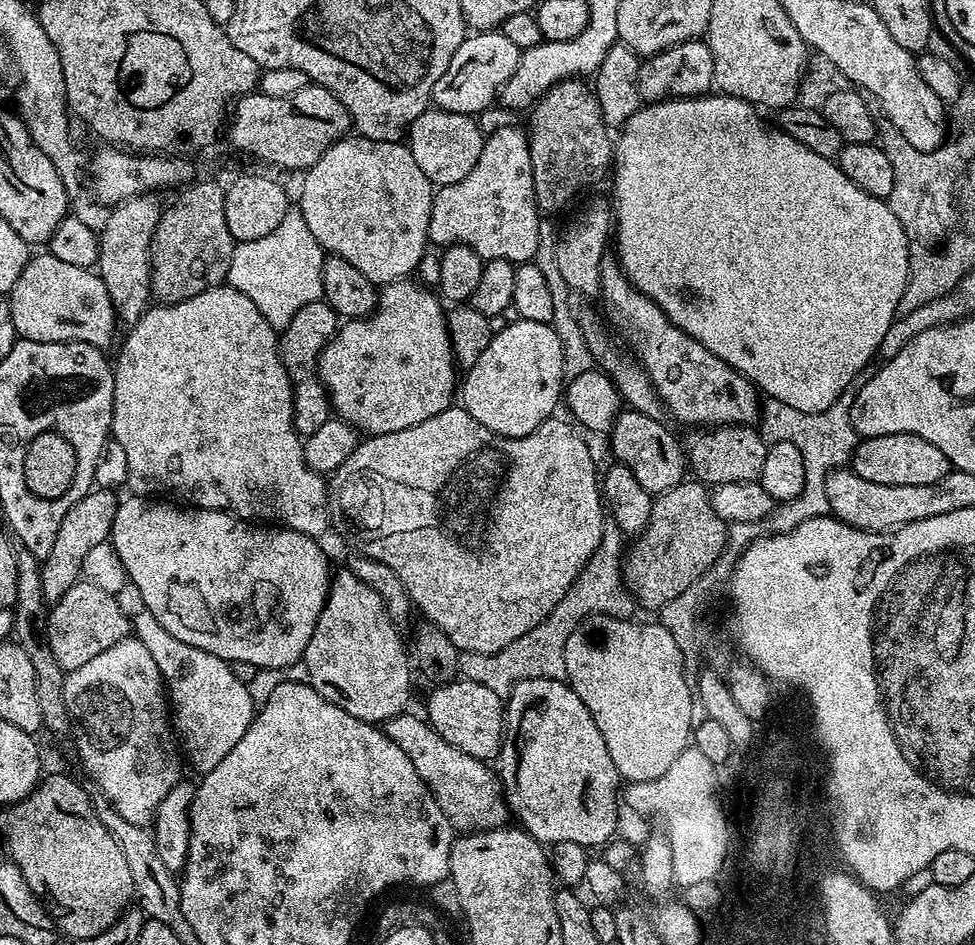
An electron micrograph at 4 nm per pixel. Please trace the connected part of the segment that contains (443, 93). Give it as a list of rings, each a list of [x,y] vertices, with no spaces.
[[[476,30],[465,35],[462,46],[458,46],[458,50],[454,50],[454,58],[450,58],[450,66],[446,66],[442,78],[434,82],[431,103],[447,112],[467,116],[477,114],[492,103],[495,105],[500,91],[518,68],[521,51],[502,30]]]

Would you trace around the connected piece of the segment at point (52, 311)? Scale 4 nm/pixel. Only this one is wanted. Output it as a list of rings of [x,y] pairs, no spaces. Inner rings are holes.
[[[50,254],[33,255],[10,293],[17,337],[55,344],[89,344],[108,350],[116,336],[116,311],[102,278],[91,268],[70,266]]]

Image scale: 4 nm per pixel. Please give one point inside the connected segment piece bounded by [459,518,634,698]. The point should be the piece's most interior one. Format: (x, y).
(600, 588)

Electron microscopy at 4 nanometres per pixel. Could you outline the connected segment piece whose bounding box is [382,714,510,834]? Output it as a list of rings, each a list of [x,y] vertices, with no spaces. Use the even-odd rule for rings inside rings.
[[[401,714],[385,720],[382,730],[392,739],[394,746],[399,746],[406,753],[406,758],[410,758],[410,763],[413,764],[414,770],[418,770],[422,782],[426,782],[426,786],[434,794],[436,801],[442,806],[442,814],[446,814],[446,818],[452,823],[453,829],[457,833],[467,834],[477,830],[505,827],[507,820],[504,819],[509,819],[510,809],[504,798],[499,775],[493,769],[491,772],[488,769],[491,767],[485,761],[478,758],[470,758],[470,754],[462,754],[462,750],[450,746],[446,742],[446,738],[442,738],[433,730],[427,719],[420,717],[419,720],[416,716],[408,715]]]

